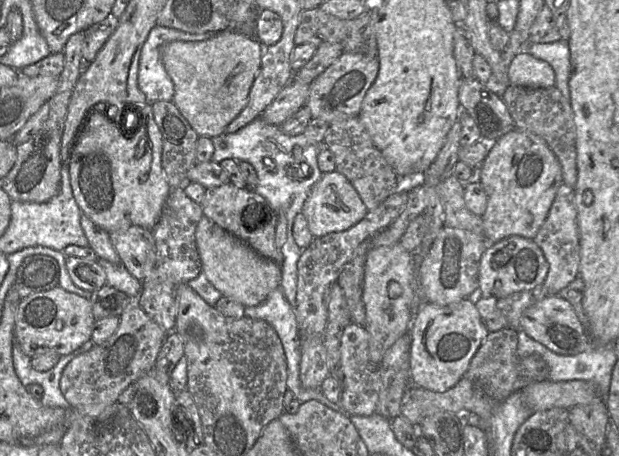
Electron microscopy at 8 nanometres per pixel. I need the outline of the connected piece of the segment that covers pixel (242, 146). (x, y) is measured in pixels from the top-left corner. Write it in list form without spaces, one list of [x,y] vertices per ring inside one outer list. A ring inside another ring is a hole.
[[[258,116],[234,133],[224,132],[212,137],[212,142],[214,144],[214,153],[211,160],[220,163],[224,159],[234,159],[250,163],[255,169],[258,178],[256,185],[250,188],[265,198],[277,215],[283,214],[286,218],[287,240],[283,245],[282,277],[279,287],[289,305],[295,308],[297,262],[302,249],[297,246],[293,238],[293,221],[301,211],[311,188],[323,174],[317,164],[317,156],[323,143],[312,142],[303,133],[295,136],[286,135],[280,130],[279,126],[265,122],[261,116]],[[266,157],[274,161],[274,167],[267,168],[264,165],[263,159]]]

